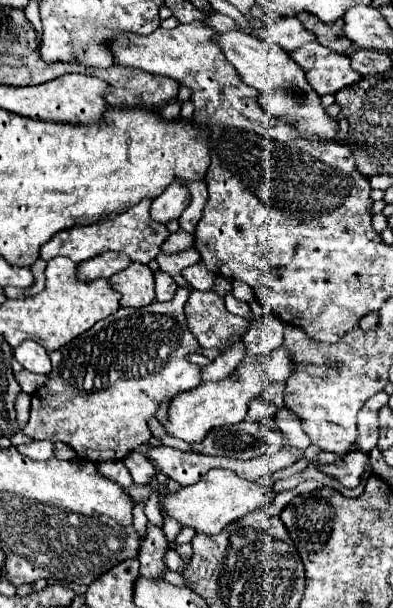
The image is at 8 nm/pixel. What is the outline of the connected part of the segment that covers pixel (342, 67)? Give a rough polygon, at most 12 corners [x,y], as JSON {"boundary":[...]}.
{"boundary":[[310,42],[294,52],[322,94],[358,82],[350,58]]}

